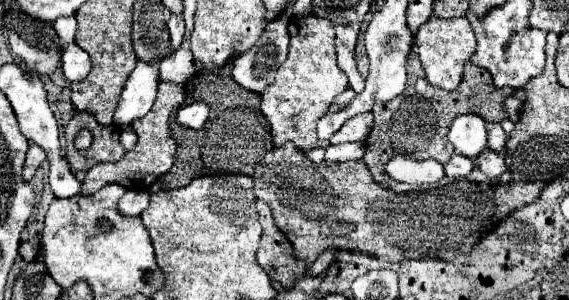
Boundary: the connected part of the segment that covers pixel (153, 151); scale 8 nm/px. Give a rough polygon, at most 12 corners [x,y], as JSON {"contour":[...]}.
{"contour":[[161,82],[153,108],[133,120],[135,148],[93,166],[81,194],[105,184],[147,190],[173,166],[169,116],[183,84]]}

